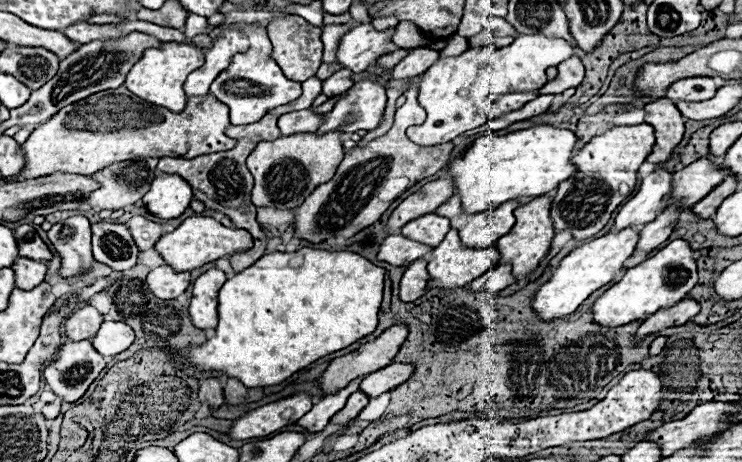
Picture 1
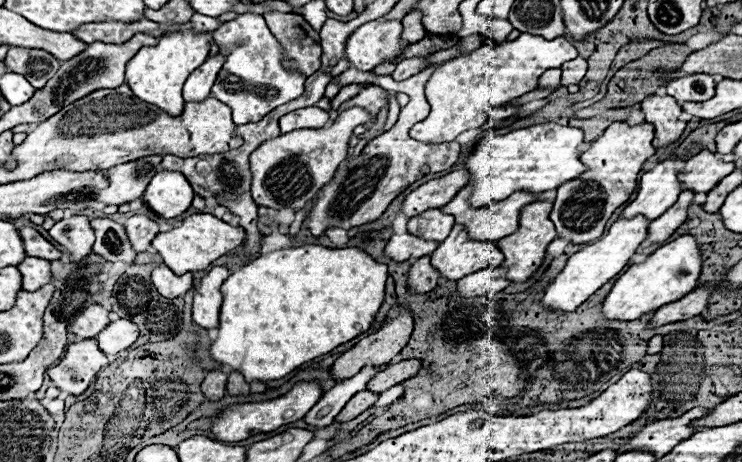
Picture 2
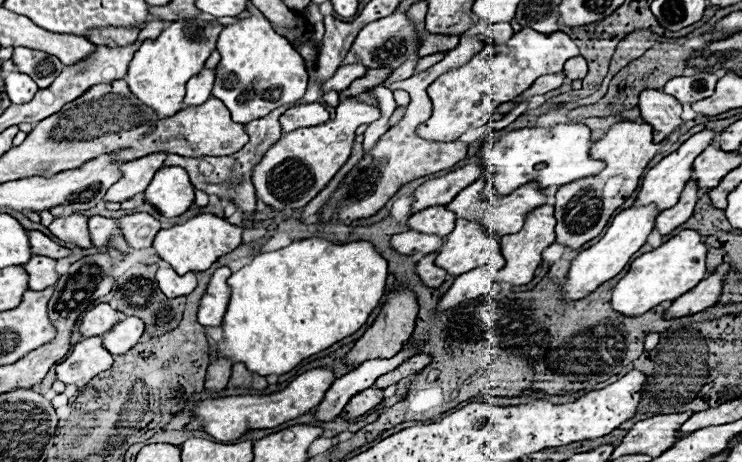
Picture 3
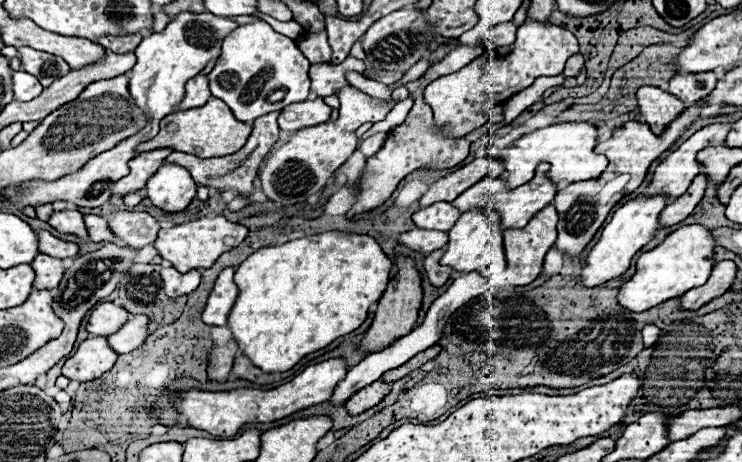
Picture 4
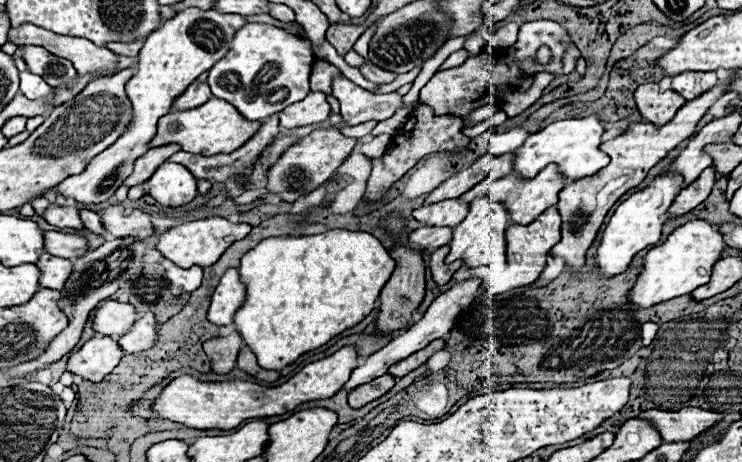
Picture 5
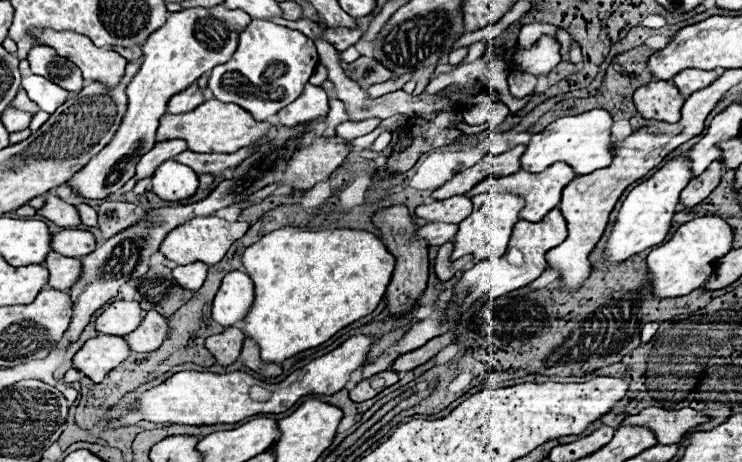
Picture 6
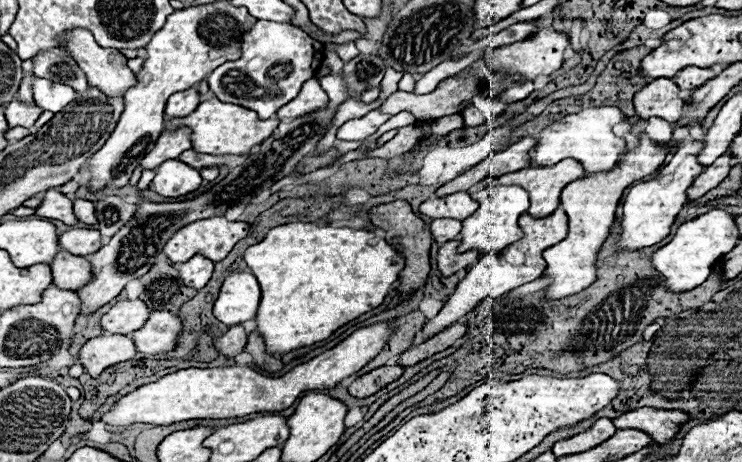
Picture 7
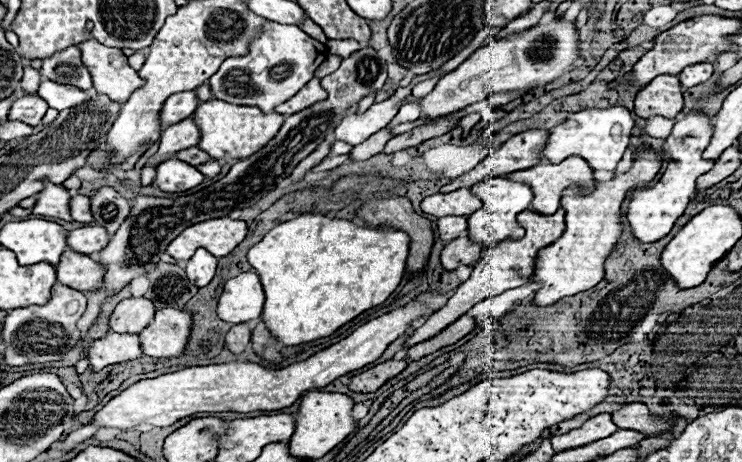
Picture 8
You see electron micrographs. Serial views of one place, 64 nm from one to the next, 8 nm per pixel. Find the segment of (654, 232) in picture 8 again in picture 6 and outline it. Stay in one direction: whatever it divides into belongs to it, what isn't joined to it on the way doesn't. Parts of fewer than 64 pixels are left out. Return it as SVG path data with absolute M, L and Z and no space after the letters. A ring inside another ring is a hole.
M682 154L672 158L666 166L662 166L650 180L638 184L622 202L620 214L614 222L612 234L604 250L604 258L610 262L622 262L632 254L638 254L650 246L660 244L670 230L672 216L676 214L676 208L680 204L680 192L688 186L692 176L694 174L692 174L690 158L688 154Z

